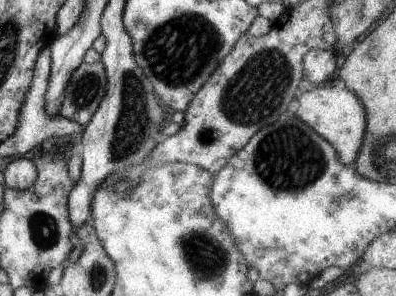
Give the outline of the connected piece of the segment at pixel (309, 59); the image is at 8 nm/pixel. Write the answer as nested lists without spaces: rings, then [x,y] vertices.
[[[312,50],[307,51],[303,55],[300,68],[303,72],[303,78],[311,83],[316,83],[317,86],[326,84],[331,81],[331,77],[337,65],[337,53],[333,50]]]

